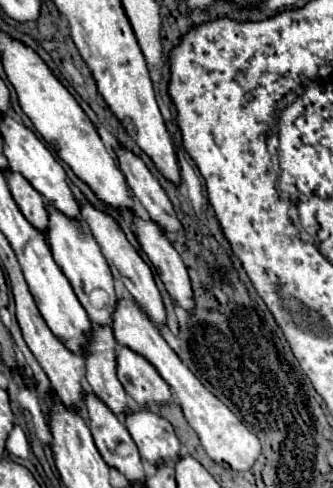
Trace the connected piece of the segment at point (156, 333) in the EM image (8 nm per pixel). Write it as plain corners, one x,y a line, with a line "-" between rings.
130,296
118,298
114,314
112,314
112,330
114,330
118,344
128,346
128,348
136,350
138,354
144,354
144,358
148,358
156,366
156,370
168,382
172,394
180,402
190,426
200,436
200,442
202,442
206,454
216,464
220,464
224,468
232,468
232,470
248,470
256,462
256,458
260,454
258,438
210,390
206,390
202,386
202,382
184,366
184,362
178,358
178,354
160,336
160,330
154,326
152,318
140,308
140,304
134,298
130,298

